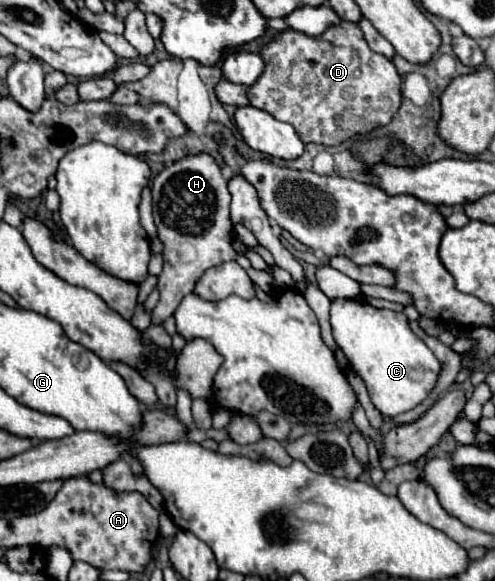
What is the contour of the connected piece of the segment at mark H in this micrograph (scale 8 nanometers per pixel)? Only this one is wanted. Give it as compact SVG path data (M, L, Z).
M210 154L186 156L164 168L152 182L152 198L154 224L158 228L158 238L164 244L164 270L158 276L160 302L152 310L152 324L164 324L208 268L228 260L236 260L242 268L250 268L250 262L232 248L234 226L228 212L230 194L218 164Z

